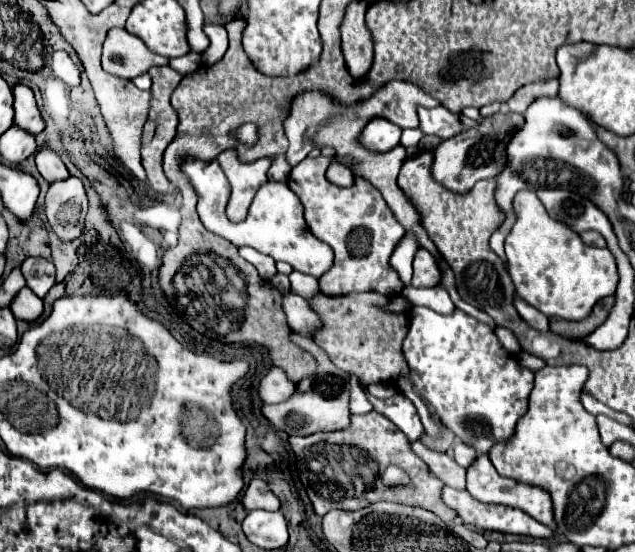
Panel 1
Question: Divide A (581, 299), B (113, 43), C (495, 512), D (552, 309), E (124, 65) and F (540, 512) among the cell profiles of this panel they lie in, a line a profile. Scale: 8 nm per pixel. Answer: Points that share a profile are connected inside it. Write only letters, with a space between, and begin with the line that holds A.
A D
B E
C
F

